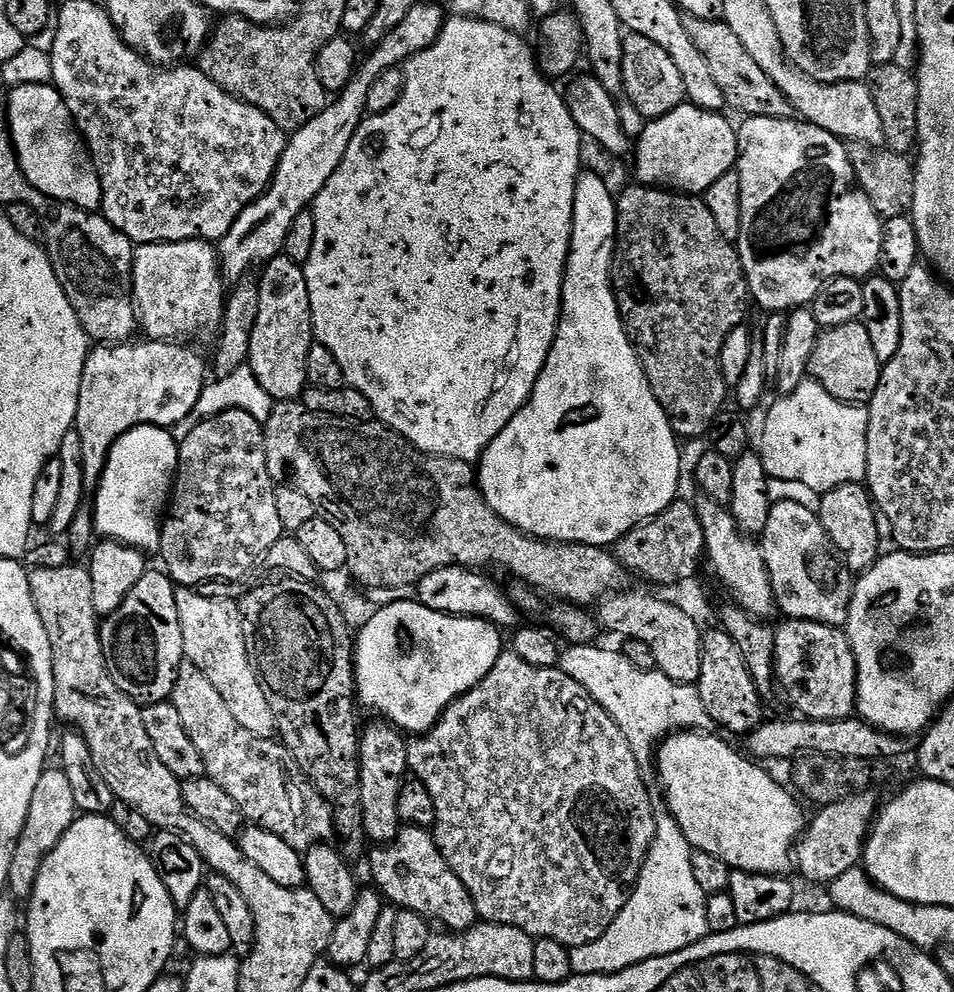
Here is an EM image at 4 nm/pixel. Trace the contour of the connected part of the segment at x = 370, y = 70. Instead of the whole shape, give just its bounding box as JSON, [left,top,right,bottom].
[218,2,446,282]

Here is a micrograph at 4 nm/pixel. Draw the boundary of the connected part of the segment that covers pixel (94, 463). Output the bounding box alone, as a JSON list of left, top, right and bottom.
[74,338,206,490]

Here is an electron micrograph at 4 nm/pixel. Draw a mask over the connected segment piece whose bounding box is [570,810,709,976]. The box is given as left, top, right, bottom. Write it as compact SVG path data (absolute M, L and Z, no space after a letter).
M657 811L654 842L648 857L644 859L640 877L632 887L626 906L622 906L618 918L610 922L602 938L571 949L570 966L575 975L605 976L611 972L621 972L650 958L686 950L709 935L706 926L707 896L691 871L693 851L672 813Z

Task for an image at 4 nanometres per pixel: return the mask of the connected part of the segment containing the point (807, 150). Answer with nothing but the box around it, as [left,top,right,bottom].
[734,116,884,314]

